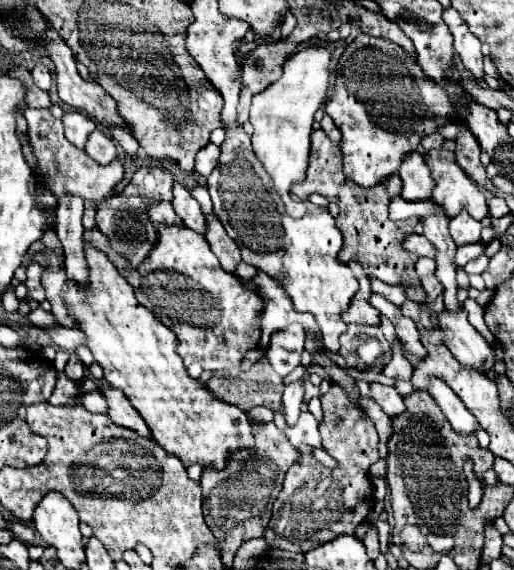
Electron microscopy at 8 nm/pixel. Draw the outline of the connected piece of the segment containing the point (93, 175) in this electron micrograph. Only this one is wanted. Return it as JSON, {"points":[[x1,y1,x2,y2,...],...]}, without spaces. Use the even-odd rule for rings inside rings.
{"points":[[25,109,23,111,29,125,29,141,37,161,37,173,45,179,45,189,55,193,57,199,65,195,81,197,87,201,103,201,111,195,115,185,123,179,123,165,117,161,109,165,95,163,83,149,73,147,63,135,63,123,55,119,47,109]]}

